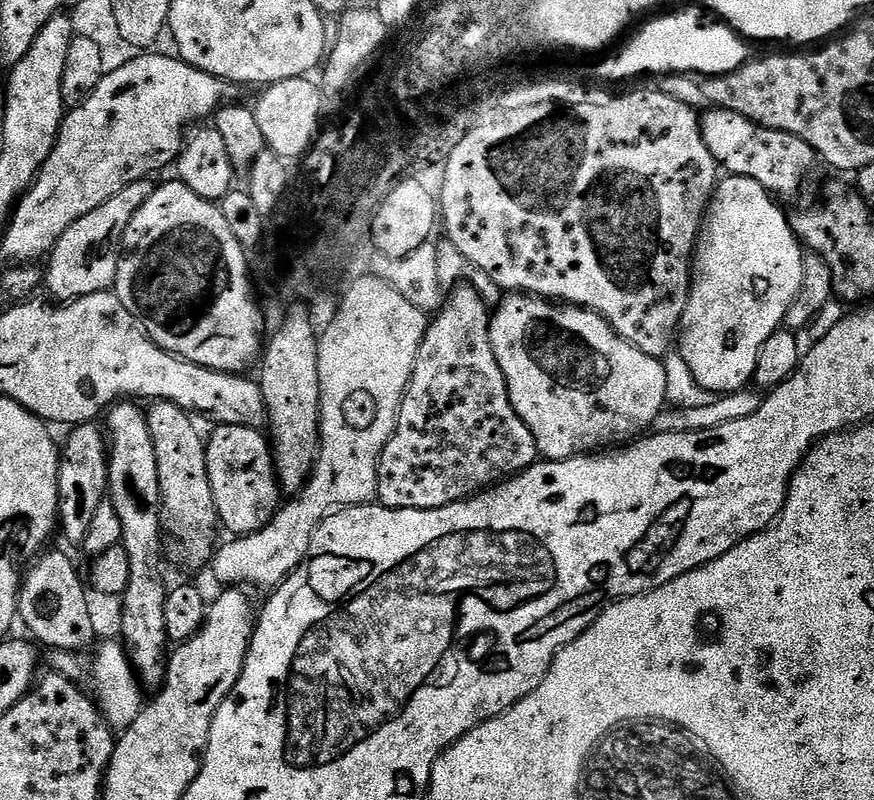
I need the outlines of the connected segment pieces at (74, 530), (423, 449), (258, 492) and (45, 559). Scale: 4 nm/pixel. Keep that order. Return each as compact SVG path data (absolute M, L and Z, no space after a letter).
M99 423L77 424L71 429L68 441L63 441L60 458L60 518L59 529L76 546L83 545L90 521L98 514L108 496L108 449L110 441Z
M457 286L451 289L450 295L444 301L444 307L435 313L434 319L429 323L428 332L424 336L423 342L420 343L418 358L408 383L408 389L405 390L404 400L400 403L400 417L396 419L396 433L388 439L388 445L385 446L380 455L376 494L379 503L383 504L384 507L417 508L418 510L445 508L458 503L459 500L469 499L513 476L519 476L521 472L537 463L538 453L534 434L530 434L526 422L522 422L522 418L518 418L518 414L510 402L506 378L498 366L498 358L494 358L494 346L490 342L491 325L492 316L490 315L489 301L483 300L478 294L478 290L471 286Z
M218 424L211 430L212 437L206 440L205 458L213 506L219 523L228 527L233 537L248 536L265 528L282 504L282 489L276 478L269 437L265 433L263 436L259 427Z
M51 550L45 551L36 562L29 572L27 569L20 586L19 623L28 627L27 635L33 641L48 648L61 648L64 652L91 649L97 643L96 624L75 562L66 553Z

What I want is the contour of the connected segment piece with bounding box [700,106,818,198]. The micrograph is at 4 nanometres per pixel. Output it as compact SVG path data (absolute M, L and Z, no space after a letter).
M709 107L700 116L700 129L710 154L714 154L717 165L725 173L749 176L776 198L794 195L818 165L816 152L802 138L755 124L742 114L734 114L725 108Z

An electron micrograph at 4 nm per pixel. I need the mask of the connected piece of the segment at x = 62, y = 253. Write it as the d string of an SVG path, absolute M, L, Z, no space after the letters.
M145 178L138 182L130 182L114 198L102 202L98 210L90 210L74 226L62 234L62 238L52 247L50 255L47 257L48 272L46 268L46 288L57 296L55 299L60 302L77 300L90 294L109 291L116 283L118 266L120 265L120 256L108 256L112 251L121 247L126 230L138 214L138 210L150 198L154 184L151 179Z

